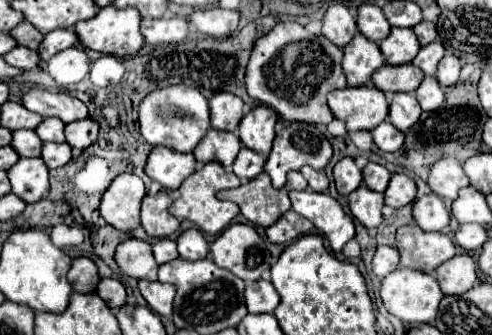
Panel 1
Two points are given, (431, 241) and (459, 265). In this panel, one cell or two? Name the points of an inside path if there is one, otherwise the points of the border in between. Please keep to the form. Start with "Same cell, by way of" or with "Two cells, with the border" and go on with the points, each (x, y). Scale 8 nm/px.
Two cells, with the border (433, 273), (438, 266), (448, 262), (448, 260), (457, 256), (459, 252)

